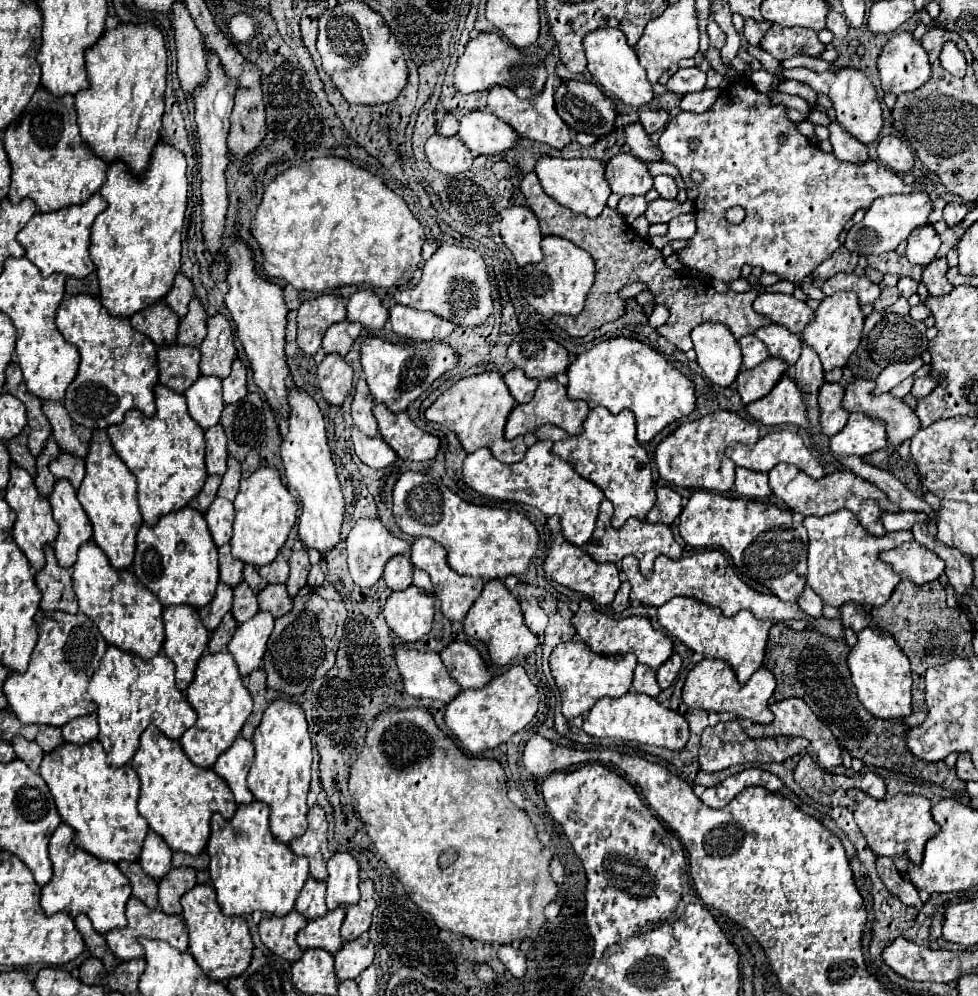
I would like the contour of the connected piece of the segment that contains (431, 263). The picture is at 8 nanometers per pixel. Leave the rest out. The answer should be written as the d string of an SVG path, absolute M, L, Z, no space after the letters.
M440 246L436 254L432 254L432 258L424 264L422 280L418 282L418 286L398 292L394 296L394 302L432 312L458 326L482 326L494 312L488 266L476 250L450 250L450 246Z

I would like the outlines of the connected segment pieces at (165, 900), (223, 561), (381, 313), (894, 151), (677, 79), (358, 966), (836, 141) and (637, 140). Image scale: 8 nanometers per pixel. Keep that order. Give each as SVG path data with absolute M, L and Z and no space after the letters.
M190 866L172 868L160 882L158 882L158 904L160 910L166 914L182 912L180 898L188 888L196 886L196 870Z
M224 544L218 548L218 554L220 554L220 580L226 582L228 586L238 586L240 580L242 580L242 568L244 568L244 562L232 558L230 554L230 544Z
M360 290L348 300L348 320L358 322L368 330L382 330L388 320L388 310L380 304L378 296L370 290Z
M884 136L878 144L880 162L896 174L906 174L914 166L914 156L896 136Z
M680 68L670 80L666 82L666 88L676 94L688 94L698 92L706 88L706 74L698 68Z
M368 934L352 942L344 942L342 948L334 954L336 976L338 980L354 980L362 970L366 970L374 960L374 944Z
M830 120L830 142L840 160L846 162L864 162L868 160L868 150L862 142L858 142L852 134L848 134L836 120Z
M640 122L624 126L624 136L626 136L626 144L630 146L632 156L636 156L644 162L660 160L660 150L654 148L654 144L650 142L650 136L644 132Z

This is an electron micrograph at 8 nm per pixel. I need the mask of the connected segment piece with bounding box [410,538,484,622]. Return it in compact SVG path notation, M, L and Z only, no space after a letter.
M416 538L412 544L412 554L410 560L414 566L422 568L424 572L428 572L430 580L432 580L432 588L434 588L434 596L440 600L440 610L448 620L454 622L462 622L470 610L470 606L474 604L474 600L478 598L478 594L482 592L484 580L482 578L470 578L470 576L460 576L456 574L448 562L446 562L446 550L444 546L440 546L438 542L430 540L430 538Z

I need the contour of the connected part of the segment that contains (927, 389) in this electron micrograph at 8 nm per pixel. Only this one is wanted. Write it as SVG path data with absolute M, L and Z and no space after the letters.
M932 376L916 378L914 384L912 384L912 390L910 390L910 396L914 396L916 400L918 400L918 398L924 398L924 396L928 396L928 394L936 388L936 384L938 384L938 380L932 378Z

